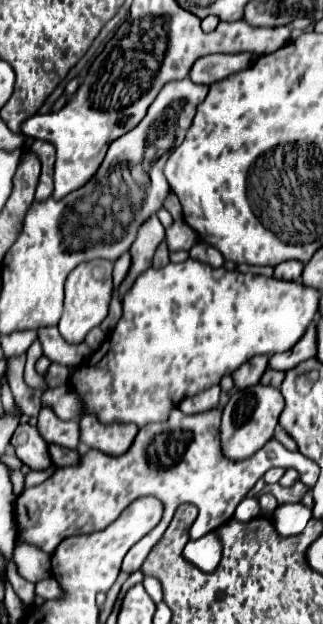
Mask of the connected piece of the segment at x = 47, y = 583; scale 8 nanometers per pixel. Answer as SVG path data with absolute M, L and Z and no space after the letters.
M46 578L36 584L36 596L42 596L46 600L54 600L54 598L58 598L58 594L60 594L60 586L54 578Z

